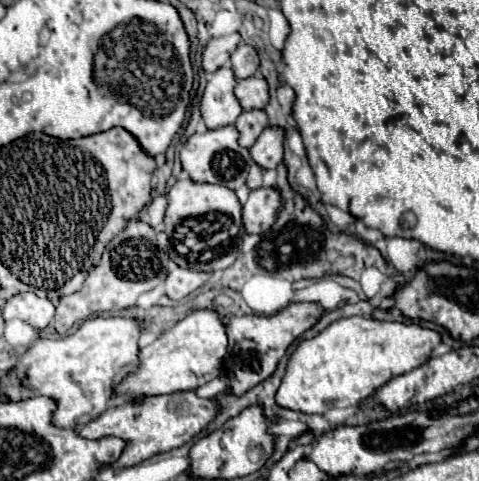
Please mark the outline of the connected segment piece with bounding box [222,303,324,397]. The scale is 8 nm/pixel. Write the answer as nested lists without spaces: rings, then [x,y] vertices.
[[[292,303],[280,313],[270,317],[264,317],[264,315],[230,317],[226,323],[228,353],[226,353],[226,361],[222,361],[222,369],[230,377],[230,383],[228,383],[230,393],[236,397],[242,397],[246,391],[262,383],[266,377],[270,377],[278,361],[284,357],[286,349],[292,345],[292,341],[300,337],[306,329],[310,329],[320,319],[322,313],[324,309],[316,303]]]

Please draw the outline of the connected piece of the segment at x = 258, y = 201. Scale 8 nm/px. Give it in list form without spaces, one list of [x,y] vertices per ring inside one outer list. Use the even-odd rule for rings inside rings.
[[[276,187],[254,189],[244,207],[244,227],[248,233],[266,233],[280,209],[280,193]]]

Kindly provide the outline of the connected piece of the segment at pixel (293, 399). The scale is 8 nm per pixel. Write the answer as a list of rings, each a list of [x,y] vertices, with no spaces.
[[[344,317],[330,323],[324,331],[320,331],[312,339],[302,339],[294,353],[288,359],[286,373],[282,383],[274,395],[276,405],[292,411],[302,411],[306,415],[326,413],[332,407],[356,407],[360,401],[370,397],[380,385],[390,381],[396,375],[404,375],[416,367],[420,367],[428,353],[440,345],[440,335],[432,329],[424,329],[416,323],[392,323],[392,321],[376,321],[364,317]]]

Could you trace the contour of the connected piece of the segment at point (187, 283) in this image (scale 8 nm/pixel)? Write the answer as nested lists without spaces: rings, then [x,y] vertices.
[[[176,267],[174,271],[168,273],[166,295],[170,299],[184,299],[186,295],[190,295],[198,287],[202,287],[210,277],[212,277],[212,273],[200,273],[200,271],[190,271],[190,269]]]

